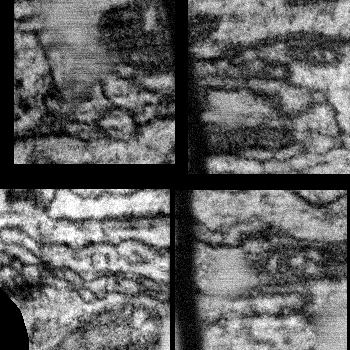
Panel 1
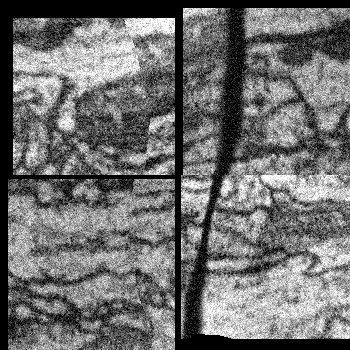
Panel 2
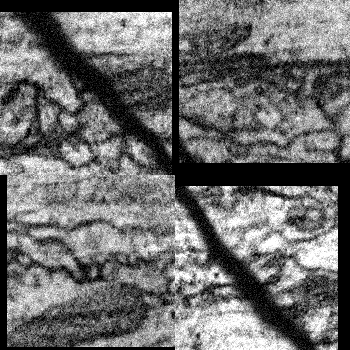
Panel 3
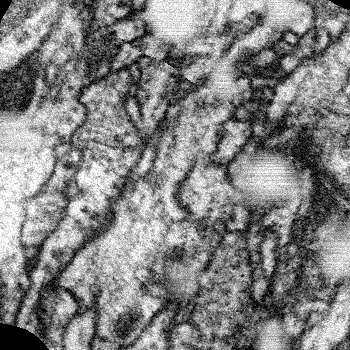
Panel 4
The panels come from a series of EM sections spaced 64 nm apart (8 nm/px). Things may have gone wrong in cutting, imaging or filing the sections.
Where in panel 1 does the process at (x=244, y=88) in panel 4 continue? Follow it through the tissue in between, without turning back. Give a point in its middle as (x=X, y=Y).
(x=88, y=132)

